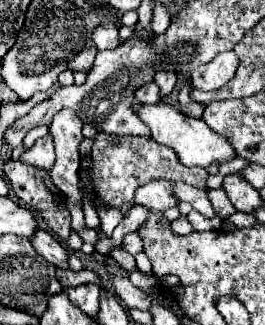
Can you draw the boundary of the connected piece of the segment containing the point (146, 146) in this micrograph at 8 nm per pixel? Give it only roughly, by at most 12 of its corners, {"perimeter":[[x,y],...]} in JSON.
{"perimeter":[[97,132],[93,182],[123,214],[149,180],[207,188],[207,170],[183,166],[151,138]]}

